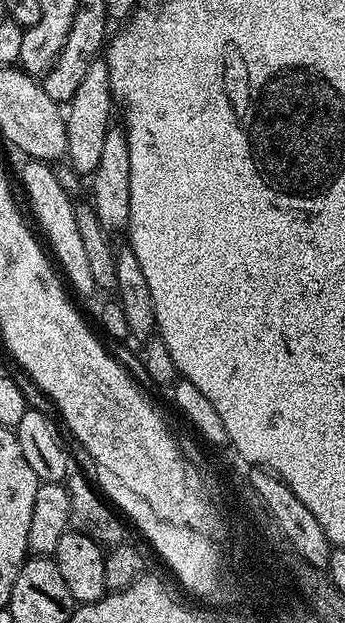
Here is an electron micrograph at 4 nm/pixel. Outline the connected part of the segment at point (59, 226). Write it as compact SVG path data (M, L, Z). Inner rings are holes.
M26 161L22 167L22 187L26 190L27 197L30 198L30 211L34 214L35 221L38 222L37 230L40 235L40 230L42 230L41 238L44 240L53 262L57 264L60 271L60 266L62 266L61 274L64 276L65 282L71 288L74 286L82 295L95 294L92 268L88 266L88 253L84 250L84 241L80 237L80 229L76 225L75 200L70 199L65 185L58 180L57 173L50 167L53 166L46 161Z

